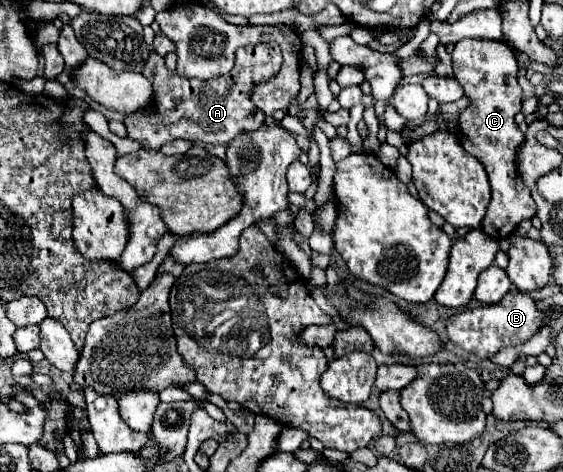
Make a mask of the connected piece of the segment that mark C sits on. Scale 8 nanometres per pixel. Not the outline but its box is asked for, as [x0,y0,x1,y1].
[451,38,535,240]

